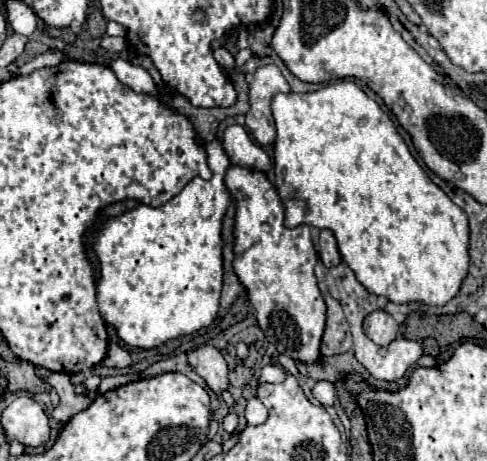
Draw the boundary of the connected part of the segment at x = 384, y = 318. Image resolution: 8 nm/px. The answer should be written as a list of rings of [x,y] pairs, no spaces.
[[[374,310],[364,320],[364,332],[374,344],[390,344],[398,336],[398,322],[384,310]]]

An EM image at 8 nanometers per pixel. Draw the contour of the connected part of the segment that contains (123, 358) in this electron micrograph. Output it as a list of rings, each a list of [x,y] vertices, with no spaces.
[[[110,344],[108,346],[108,352],[106,352],[106,358],[102,360],[102,366],[107,367],[115,367],[115,368],[125,368],[132,364],[132,360],[130,360],[130,354],[122,348],[122,346],[118,346],[118,344]]]

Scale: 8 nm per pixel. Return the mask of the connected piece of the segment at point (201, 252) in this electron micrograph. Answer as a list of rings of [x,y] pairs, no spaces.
[[[218,140],[214,142],[206,142],[204,144],[204,150],[206,150],[206,156],[208,160],[212,160],[212,178],[210,180],[202,180],[202,178],[195,177],[188,184],[186,188],[176,194],[172,200],[168,200],[166,204],[162,206],[148,206],[148,204],[138,204],[134,210],[128,210],[116,218],[108,218],[98,232],[92,234],[92,248],[98,256],[98,262],[100,262],[100,278],[96,282],[96,290],[98,290],[98,306],[100,306],[100,314],[104,318],[106,324],[112,324],[116,328],[116,334],[118,338],[126,344],[126,346],[132,346],[132,348],[156,348],[160,344],[164,344],[166,340],[172,340],[172,338],[180,338],[180,336],[186,336],[186,334],[192,334],[200,328],[206,328],[212,324],[212,320],[216,318],[218,314],[218,306],[220,306],[220,292],[222,292],[222,220],[224,220],[224,214],[230,206],[230,192],[224,184],[224,176],[226,176],[226,170],[230,168],[230,160],[226,156],[226,152],[222,150],[222,144]]]

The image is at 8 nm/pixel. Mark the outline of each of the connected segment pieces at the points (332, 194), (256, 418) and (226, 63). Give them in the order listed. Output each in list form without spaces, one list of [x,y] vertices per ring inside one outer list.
[[[340,80],[336,84],[328,84],[322,90],[310,92],[310,94],[276,94],[272,100],[272,114],[276,120],[276,142],[274,142],[274,176],[276,176],[276,190],[284,202],[286,208],[286,224],[288,228],[300,226],[300,224],[308,224],[314,228],[328,228],[334,232],[336,240],[338,240],[338,248],[342,254],[342,260],[356,272],[356,278],[360,280],[360,284],[364,284],[364,288],[370,294],[376,296],[384,296],[394,304],[406,304],[406,302],[422,302],[428,306],[444,306],[446,302],[450,302],[458,292],[460,286],[468,274],[468,266],[470,266],[470,254],[468,254],[468,216],[462,208],[458,208],[430,178],[428,174],[422,170],[422,166],[416,162],[416,158],[410,154],[404,138],[400,136],[398,128],[394,126],[394,122],[390,120],[390,116],[380,110],[378,102],[374,102],[372,98],[368,98],[364,94],[364,90],[352,82],[352,80]]]
[[[250,398],[248,406],[246,406],[246,420],[248,420],[248,424],[256,426],[256,424],[262,424],[266,418],[268,418],[266,406],[258,398]]]
[[[220,48],[214,52],[214,58],[216,62],[222,66],[222,68],[234,68],[234,56],[226,50],[226,48]]]

